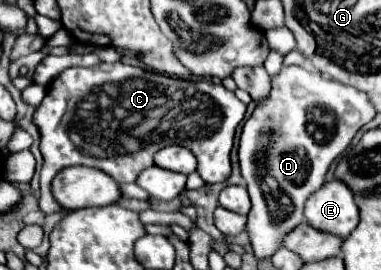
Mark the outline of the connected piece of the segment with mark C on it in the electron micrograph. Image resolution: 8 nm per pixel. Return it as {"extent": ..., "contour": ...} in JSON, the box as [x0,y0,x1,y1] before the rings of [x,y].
{"extent":[33,63,247,215],"contour":[[[101,63],[97,67],[91,67],[91,69],[85,69],[85,67],[69,67],[65,69],[57,79],[53,79],[49,85],[47,85],[47,95],[43,99],[43,103],[39,105],[39,109],[35,111],[33,115],[33,125],[39,129],[41,133],[41,151],[43,151],[43,177],[41,177],[41,197],[39,197],[39,207],[41,211],[47,215],[47,213],[55,213],[55,211],[61,211],[61,207],[57,205],[57,201],[53,199],[51,195],[51,179],[57,175],[57,171],[65,169],[65,167],[71,167],[71,165],[87,165],[87,167],[95,167],[95,169],[101,169],[105,171],[109,177],[113,177],[117,183],[133,183],[137,179],[137,175],[147,169],[149,165],[153,165],[153,155],[163,149],[163,147],[169,147],[169,145],[181,145],[181,147],[187,147],[195,159],[197,159],[197,171],[201,173],[203,181],[205,183],[223,183],[227,181],[227,177],[231,175],[231,161],[229,161],[229,153],[233,149],[233,137],[235,137],[235,129],[237,125],[241,123],[241,119],[245,117],[245,111],[247,111],[247,105],[243,101],[239,101],[233,91],[227,91],[223,85],[215,85],[211,83],[209,79],[199,79],[199,81],[193,81],[193,79],[179,79],[179,77],[169,77],[169,75],[163,75],[163,73],[155,73],[155,71],[147,71],[139,65],[127,65],[127,63]]]}

